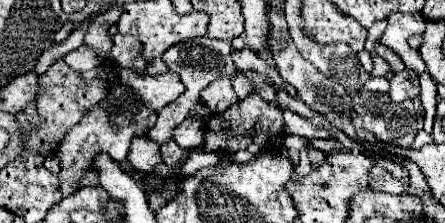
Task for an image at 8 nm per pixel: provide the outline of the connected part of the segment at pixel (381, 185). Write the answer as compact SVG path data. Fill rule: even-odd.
M372 166L370 170L370 182L368 186L374 190L374 192L386 192L386 194L402 194L406 192L408 188L408 182L402 182L402 180L396 180L392 178L384 168L378 168L378 166Z

